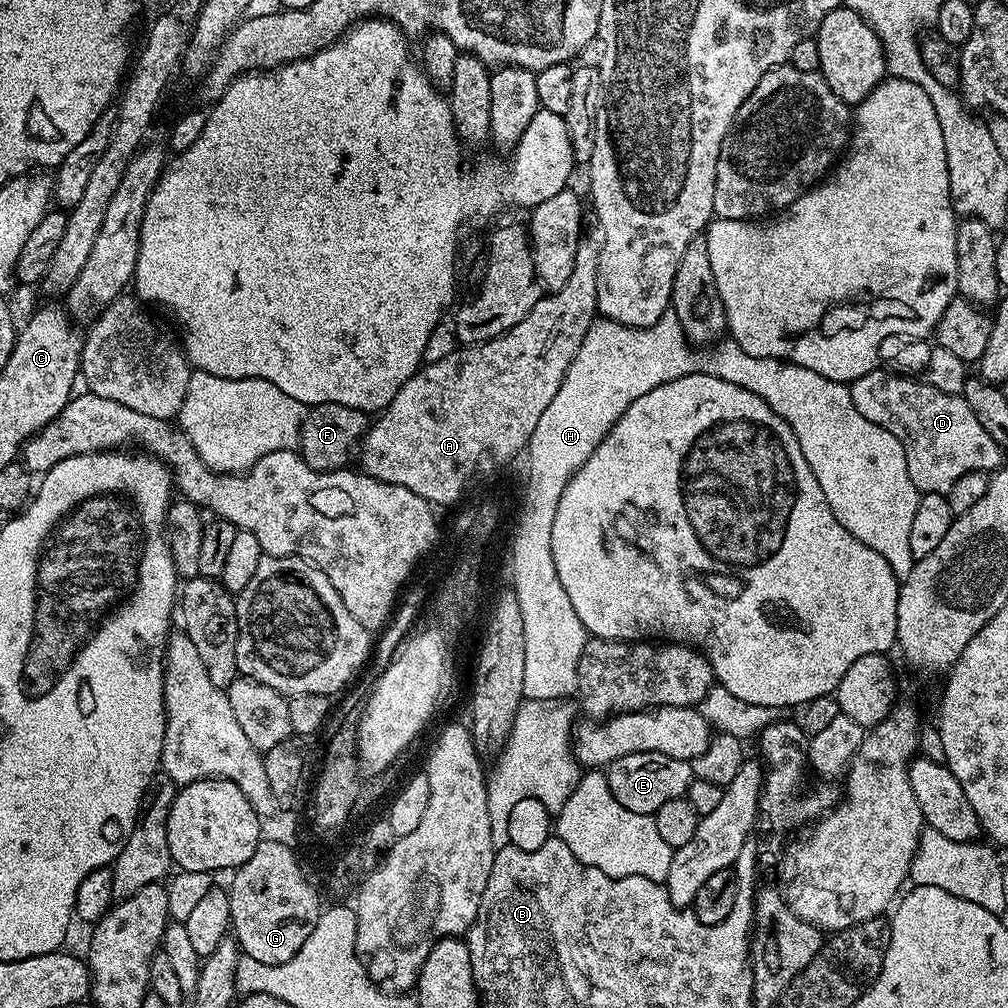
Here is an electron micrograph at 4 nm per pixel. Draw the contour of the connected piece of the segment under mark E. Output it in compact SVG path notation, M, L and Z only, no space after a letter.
M632 753L610 762L606 767L610 782L610 794L618 798L618 803L634 814L646 814L655 817L656 811L665 802L674 802L674 798L685 798L688 787L694 779L692 765L687 760L667 757L662 753Z

